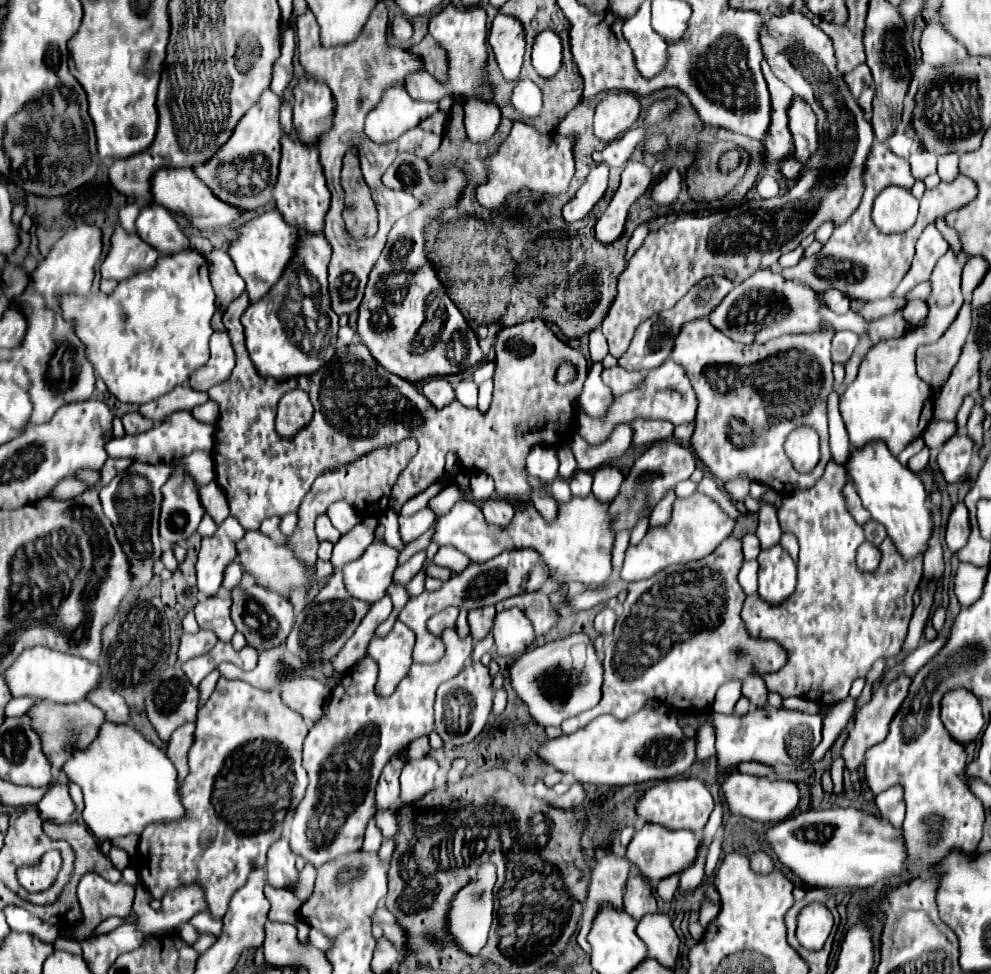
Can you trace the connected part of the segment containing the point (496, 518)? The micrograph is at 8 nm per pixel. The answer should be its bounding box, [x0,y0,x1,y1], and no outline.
[480,498,516,528]

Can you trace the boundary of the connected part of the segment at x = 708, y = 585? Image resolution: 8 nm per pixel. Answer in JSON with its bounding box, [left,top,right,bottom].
[562,536,786,732]

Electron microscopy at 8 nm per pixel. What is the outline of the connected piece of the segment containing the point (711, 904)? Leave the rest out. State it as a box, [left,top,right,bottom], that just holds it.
[700,900,720,928]

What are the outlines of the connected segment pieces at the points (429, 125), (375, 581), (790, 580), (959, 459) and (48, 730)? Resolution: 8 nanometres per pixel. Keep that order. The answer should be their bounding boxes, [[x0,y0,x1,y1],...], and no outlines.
[[420,112,448,134],[344,542,396,604],[758,544,796,606],[938,432,974,483],[28,700,106,774]]

